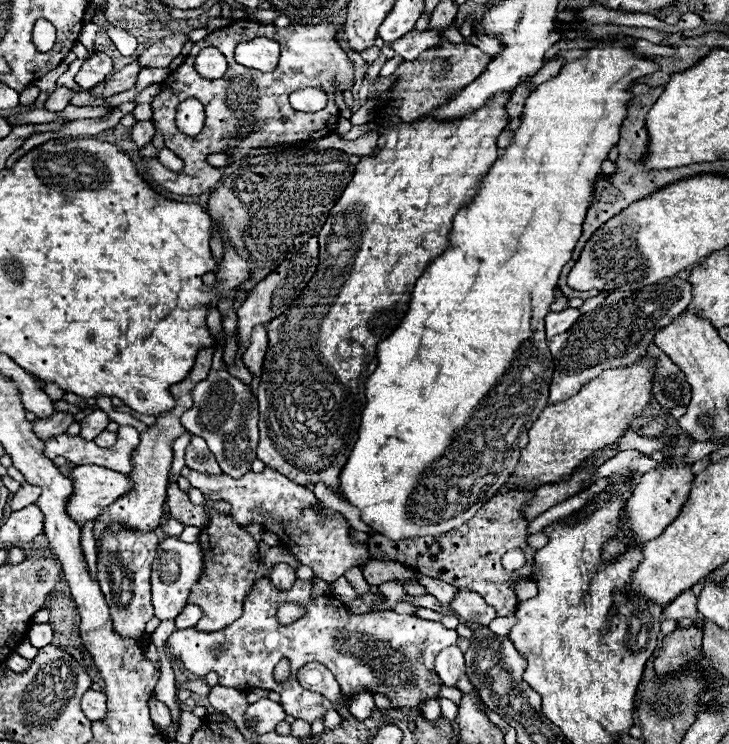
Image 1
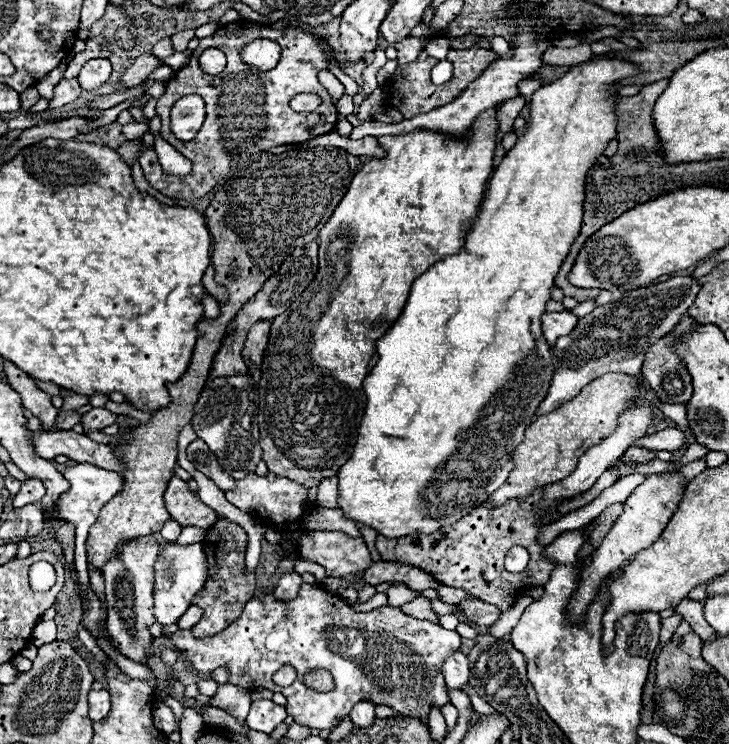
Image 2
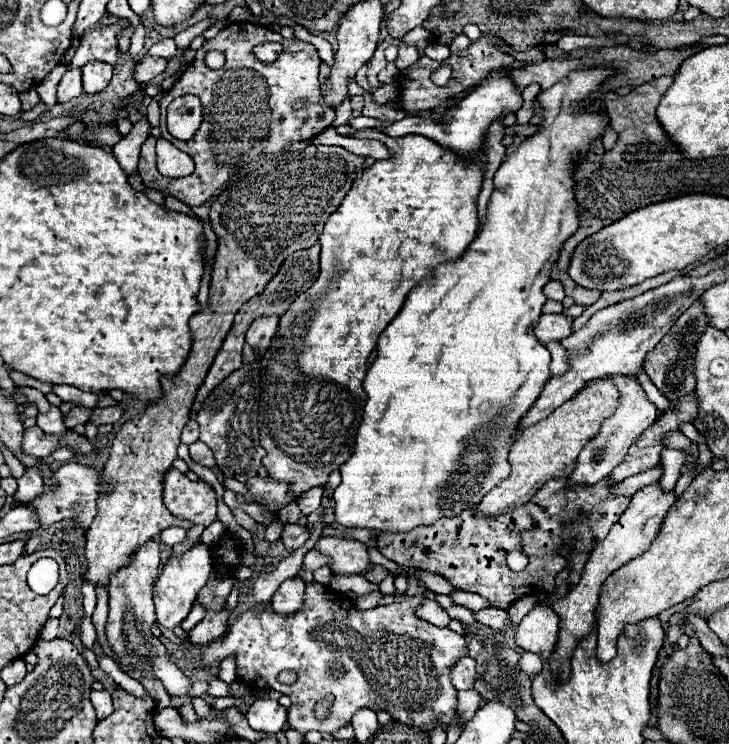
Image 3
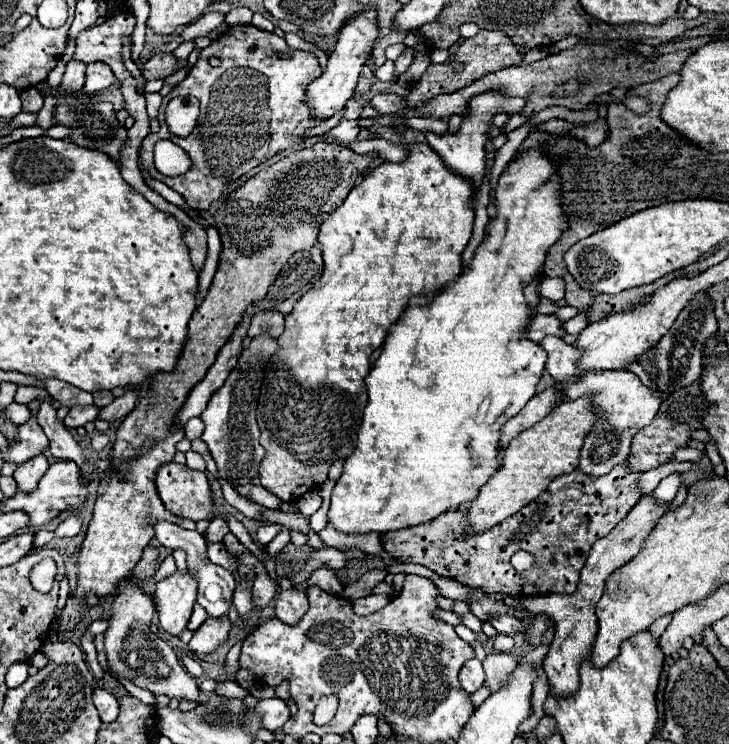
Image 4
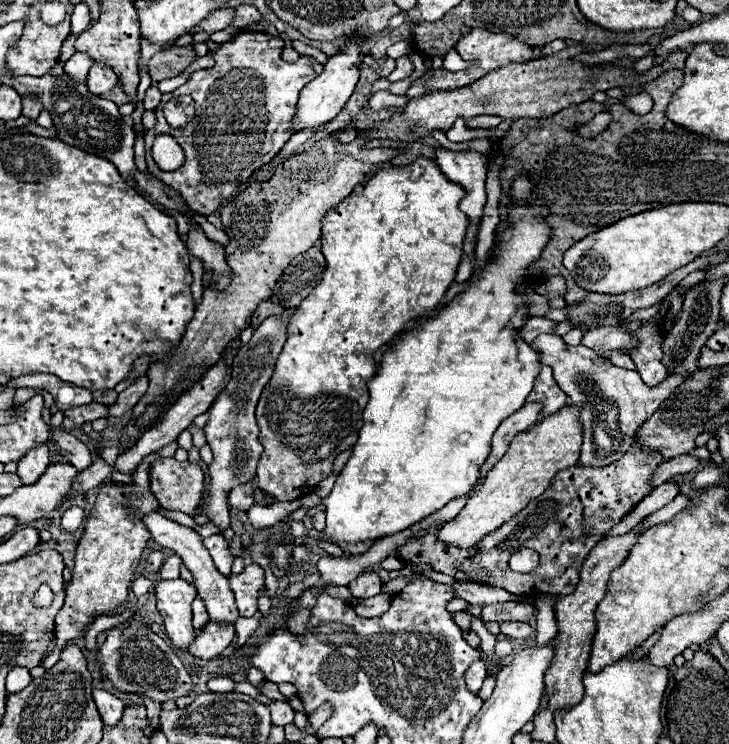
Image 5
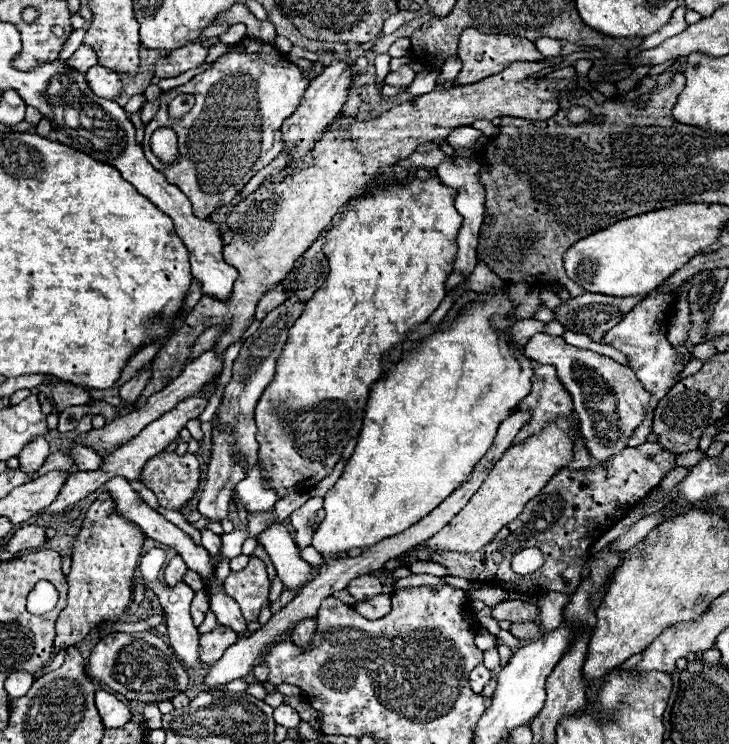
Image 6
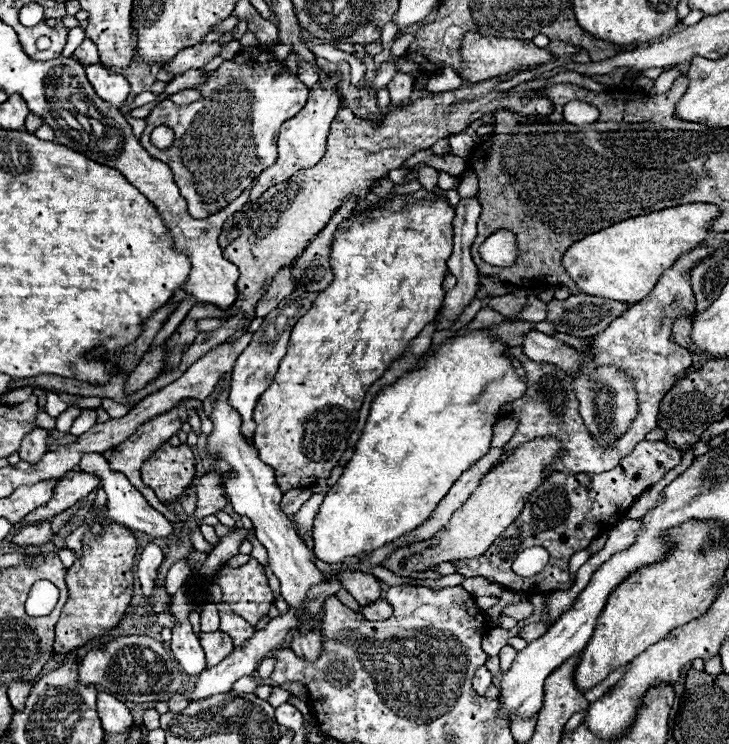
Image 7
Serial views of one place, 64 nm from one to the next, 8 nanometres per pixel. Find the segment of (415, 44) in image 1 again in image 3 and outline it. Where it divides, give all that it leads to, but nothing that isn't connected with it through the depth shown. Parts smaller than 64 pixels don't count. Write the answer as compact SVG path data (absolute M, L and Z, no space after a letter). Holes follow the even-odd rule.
M400 42L400 44L398 44L398 52L402 52L402 54L398 54L398 58L396 58L396 68L398 68L398 70L404 70L404 68L412 66L412 64L420 58L420 54L418 54L418 50L416 50L414 44Z

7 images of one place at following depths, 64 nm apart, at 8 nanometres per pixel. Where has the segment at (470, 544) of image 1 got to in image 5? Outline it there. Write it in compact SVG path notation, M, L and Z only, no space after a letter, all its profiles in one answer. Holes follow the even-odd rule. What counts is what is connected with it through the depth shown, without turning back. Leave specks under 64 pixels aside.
M632 446L616 464L610 464L608 468L568 468L558 472L556 480L552 480L542 496L532 500L508 524L502 524L496 532L484 536L476 546L458 548L438 540L438 532L444 526L440 524L416 538L416 542L410 540L400 546L396 554L408 564L428 564L436 572L448 574L460 582L486 584L512 594L572 594L578 584L582 562L592 546L616 524L620 524L632 512L632 508L652 492L648 478L662 462L664 460L658 452L646 452ZM522 548L532 548L540 554L538 568L528 574L512 572L508 566L510 556Z

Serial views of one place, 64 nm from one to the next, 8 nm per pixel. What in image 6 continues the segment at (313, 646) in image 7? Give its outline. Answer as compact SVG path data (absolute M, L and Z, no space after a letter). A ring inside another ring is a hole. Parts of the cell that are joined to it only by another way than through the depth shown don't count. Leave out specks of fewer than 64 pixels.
M304 618L300 622L294 624L294 628L290 630L290 636L294 640L296 646L302 646L302 648L308 648L310 646L310 640L312 640L312 634L314 634L314 620L312 618Z

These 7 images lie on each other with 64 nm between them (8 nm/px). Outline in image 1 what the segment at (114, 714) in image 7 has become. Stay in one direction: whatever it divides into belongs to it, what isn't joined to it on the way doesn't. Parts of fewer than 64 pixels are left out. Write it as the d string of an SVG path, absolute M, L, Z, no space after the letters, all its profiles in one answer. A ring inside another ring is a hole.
M88 690L82 696L80 706L82 706L82 710L84 710L84 714L86 714L88 720L100 720L106 714L106 696L102 692Z

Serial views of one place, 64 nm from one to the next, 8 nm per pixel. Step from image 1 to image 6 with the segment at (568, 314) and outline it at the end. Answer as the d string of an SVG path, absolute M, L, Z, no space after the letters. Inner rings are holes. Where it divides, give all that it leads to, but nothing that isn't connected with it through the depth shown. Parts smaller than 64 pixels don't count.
M530 318L530 320L520 320L518 324L512 324L506 332L512 338L512 342L524 346L528 342L528 338L532 338L536 332L544 332L544 328L546 328L546 322Z

